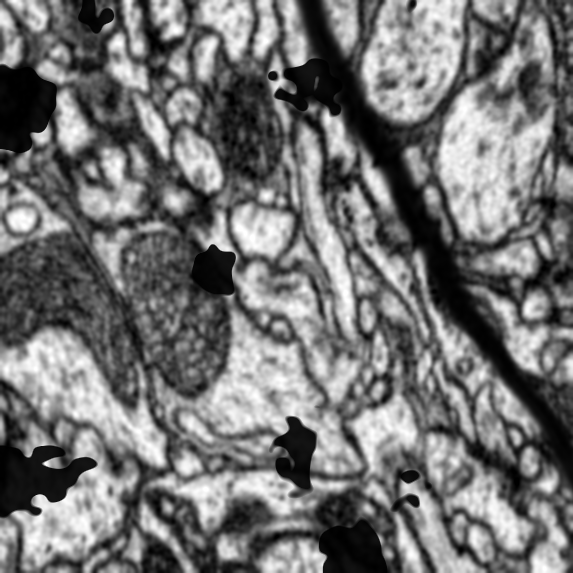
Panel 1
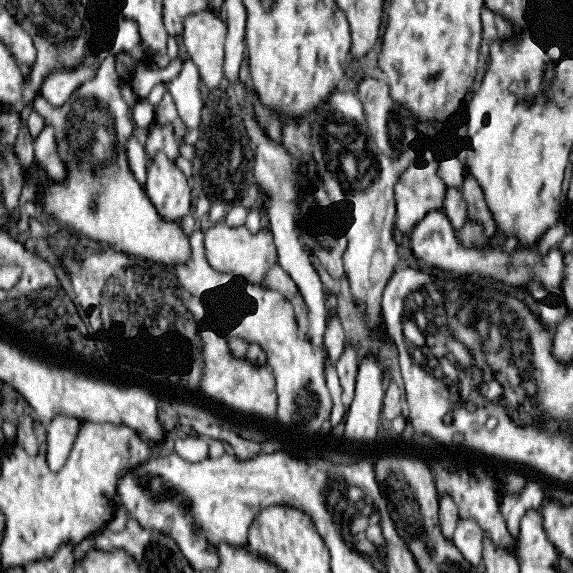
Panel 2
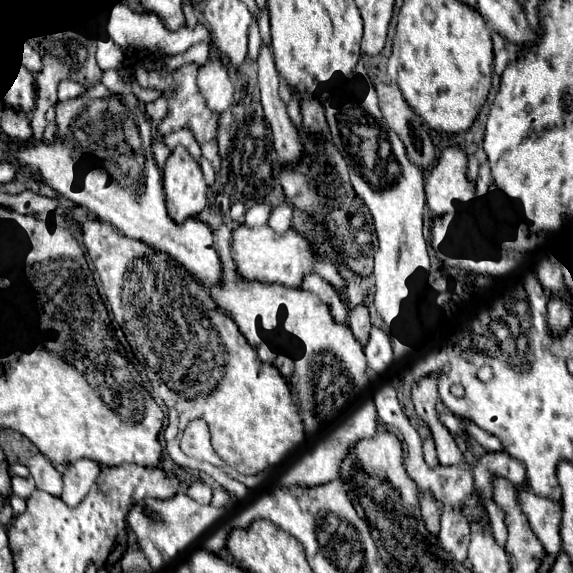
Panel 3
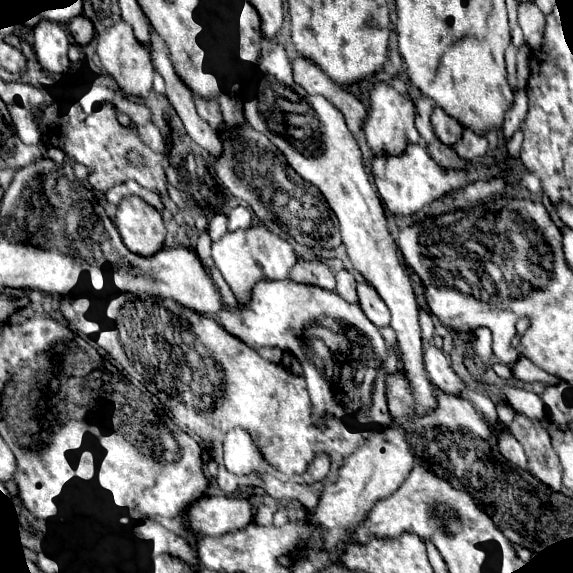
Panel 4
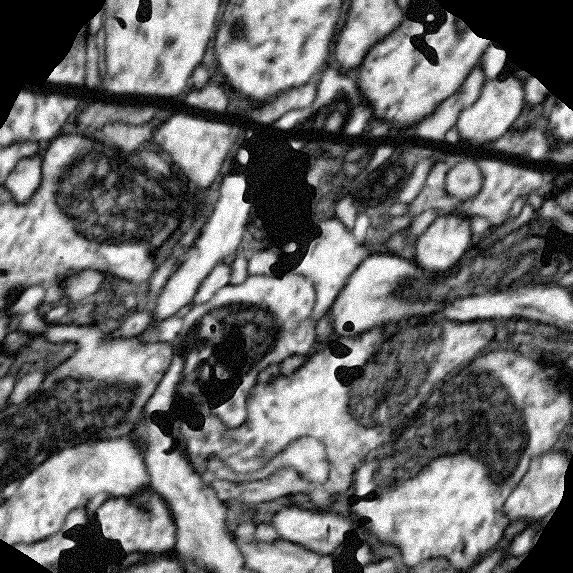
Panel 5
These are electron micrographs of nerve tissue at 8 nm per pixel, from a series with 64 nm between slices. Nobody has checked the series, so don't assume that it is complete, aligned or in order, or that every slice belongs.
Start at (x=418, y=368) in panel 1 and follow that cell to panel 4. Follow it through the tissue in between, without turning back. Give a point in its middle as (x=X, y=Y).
(x=428, y=328)

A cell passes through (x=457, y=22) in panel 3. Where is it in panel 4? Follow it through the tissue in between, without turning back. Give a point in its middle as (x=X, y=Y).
(x=339, y=16)

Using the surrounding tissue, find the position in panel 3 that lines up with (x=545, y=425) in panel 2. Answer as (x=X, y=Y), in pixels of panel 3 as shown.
(x=541, y=376)

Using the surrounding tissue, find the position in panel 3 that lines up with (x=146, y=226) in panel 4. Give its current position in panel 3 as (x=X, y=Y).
(x=188, y=191)

